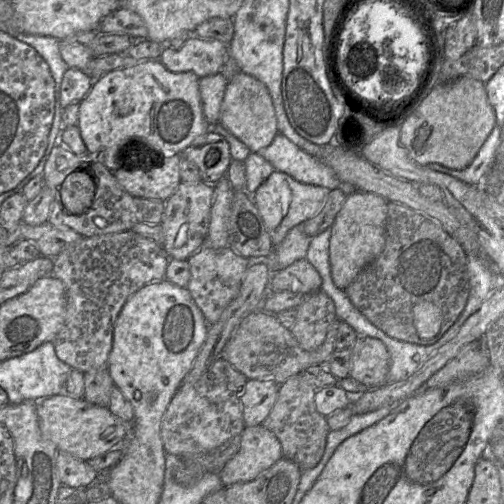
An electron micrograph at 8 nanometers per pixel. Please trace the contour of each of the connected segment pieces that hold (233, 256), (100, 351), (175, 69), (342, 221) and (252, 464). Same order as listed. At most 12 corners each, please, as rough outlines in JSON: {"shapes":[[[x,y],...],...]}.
{"shapes":[[[204,244],[186,286],[208,325],[237,296],[249,260]],[[132,230],[56,256],[65,320],[57,357],[108,369],[114,326],[165,278],[160,244]],[[192,36],[159,61],[198,78],[220,73],[228,45]],[[348,195],[329,261],[345,290],[385,246],[388,201]],[[262,424],[245,426],[217,474],[225,487],[251,481],[281,457]]]}

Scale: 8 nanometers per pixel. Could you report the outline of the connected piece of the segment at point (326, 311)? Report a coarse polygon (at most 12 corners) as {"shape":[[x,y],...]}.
{"shape":[[317,290],[296,307],[289,330],[303,350],[324,342],[336,319],[333,300]]}

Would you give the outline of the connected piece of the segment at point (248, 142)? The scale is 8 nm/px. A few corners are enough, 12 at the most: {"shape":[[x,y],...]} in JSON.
{"shape":[[241,71],[219,123],[251,152],[279,133],[267,87]]}

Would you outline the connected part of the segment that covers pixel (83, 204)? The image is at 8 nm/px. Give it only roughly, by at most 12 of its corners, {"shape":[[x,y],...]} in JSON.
{"shape":[[85,171],[69,174],[61,186],[68,214],[93,203],[96,185]]}

